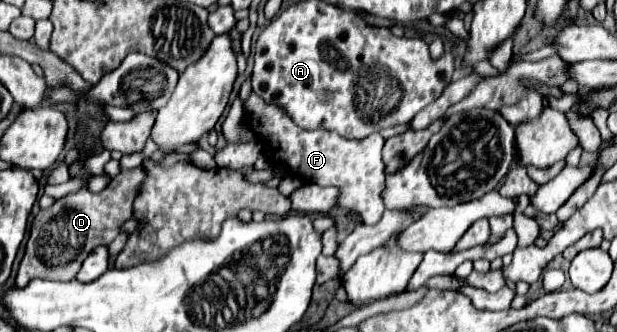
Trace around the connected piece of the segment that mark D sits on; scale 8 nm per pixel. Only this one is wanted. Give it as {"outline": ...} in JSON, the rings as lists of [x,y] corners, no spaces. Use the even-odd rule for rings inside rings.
{"outline":[[[136,166],[120,172],[110,182],[110,186],[98,194],[82,188],[76,194],[68,194],[56,200],[54,206],[40,210],[30,228],[30,238],[18,268],[16,284],[26,286],[32,278],[74,280],[86,256],[100,244],[108,246],[120,234],[124,222],[134,218],[134,198],[138,196],[138,190],[146,178],[146,168]]]}

